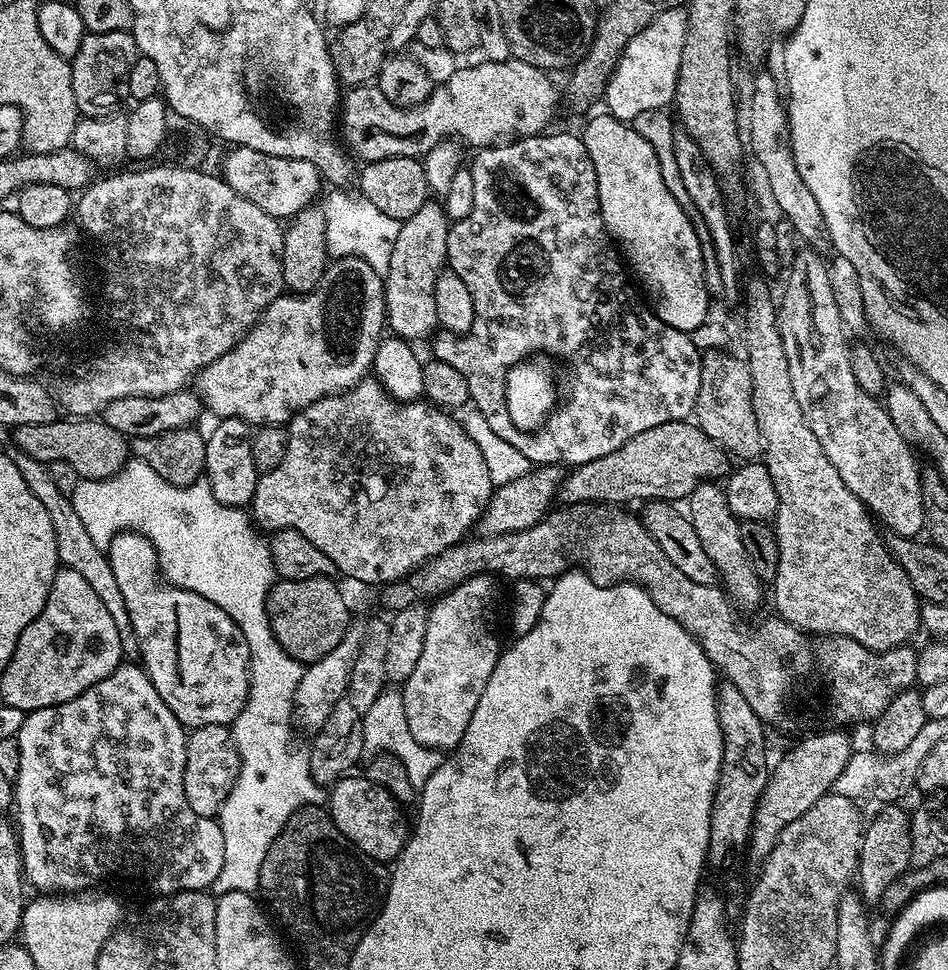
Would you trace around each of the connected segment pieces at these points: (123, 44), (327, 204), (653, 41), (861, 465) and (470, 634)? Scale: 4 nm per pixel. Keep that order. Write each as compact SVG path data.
M131 31L88 32L82 38L82 46L70 57L72 85L77 113L86 116L111 116L128 96L130 66L137 58L136 43Z
M332 190L328 197L325 195L322 200L324 209L324 217L326 218L326 242L328 243L328 251L333 257L357 256L366 262L370 262L370 266L374 266L374 270L378 273L385 273L390 266L390 250L394 250L394 238L398 238L398 230L401 221L390 218L390 214L382 214L382 210L378 210L378 206L371 204L369 200L365 200L359 194L353 194L348 190Z
M684 8L666 10L626 42L602 97L603 103L608 103L607 111L611 116L631 122L645 110L667 109L675 101L687 21L688 14Z
M789 267L786 272L784 297L778 300L778 323L794 343L794 348L802 348L802 359L794 368L792 381L794 394L798 398L798 406L802 406L802 414L808 420L818 442L822 442L822 450L830 462L834 462L834 470L838 470L838 478L846 487L864 503L869 513L889 533L897 536L916 538L925 531L924 511L922 510L922 486L920 485L921 465L916 464L917 453L912 445L905 442L902 434L890 422L887 408L875 395L868 395L855 381L854 373L848 365L849 352L828 352L828 346L812 346L810 338L810 318L808 318L808 296L804 288L804 280L800 274L794 274Z
M481 574L472 576L468 580L457 585L456 588L445 592L435 601L436 605L428 608L428 621L426 622L426 640L422 645L422 658L418 658L418 666L410 674L410 678L403 682L402 691L404 693L404 705L406 706L406 723L410 726L410 734L414 734L414 739L422 742L422 746L427 748L439 748L441 750L451 750L456 747L456 743L466 734L466 726L470 726L470 718L474 714L474 706L478 706L478 698L482 698L482 690L486 690L486 682L494 670L494 666L500 661L502 643L496 637L496 584L497 581L491 575Z

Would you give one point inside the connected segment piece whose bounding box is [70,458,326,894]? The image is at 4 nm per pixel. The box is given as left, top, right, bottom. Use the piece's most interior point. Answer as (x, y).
(202, 545)

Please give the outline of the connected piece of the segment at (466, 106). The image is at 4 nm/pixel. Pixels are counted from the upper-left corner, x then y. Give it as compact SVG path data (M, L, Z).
M509 58L502 62L484 60L480 64L472 64L469 68L457 67L454 74L445 84L437 84L432 93L413 108L403 108L391 104L375 86L352 86L343 93L342 103L338 109L338 132L344 135L342 144L357 161L371 162L385 160L395 156L414 156L423 158L434 146L451 138L472 150L493 147L505 138L523 138L539 136L549 127L548 123L556 116L556 107L560 104L560 96L556 93L556 84L549 73L538 66L530 66L530 62L522 62Z

